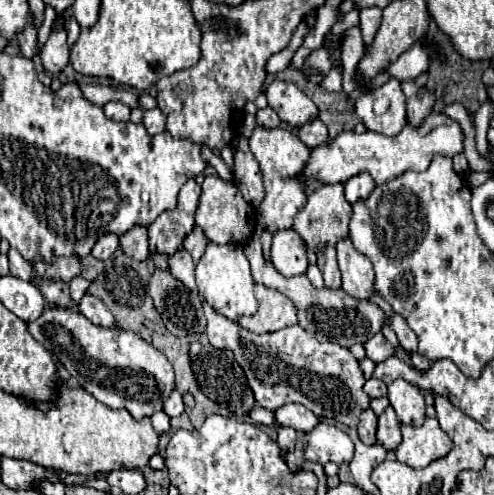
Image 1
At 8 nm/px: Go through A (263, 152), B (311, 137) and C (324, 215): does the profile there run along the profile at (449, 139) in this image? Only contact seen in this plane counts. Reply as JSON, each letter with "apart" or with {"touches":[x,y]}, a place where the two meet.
{"A":{"touches":[302,168]},"B":{"touches":[319,144]},"C":{"touches":[333,183]}}

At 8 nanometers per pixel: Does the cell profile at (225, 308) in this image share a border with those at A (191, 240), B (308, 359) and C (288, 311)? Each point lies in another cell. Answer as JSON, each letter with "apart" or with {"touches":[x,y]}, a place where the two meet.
{"A":{"touches":[202,254]},"B":{"touches":[219,314]},"C":{"touches":[257,307]}}

